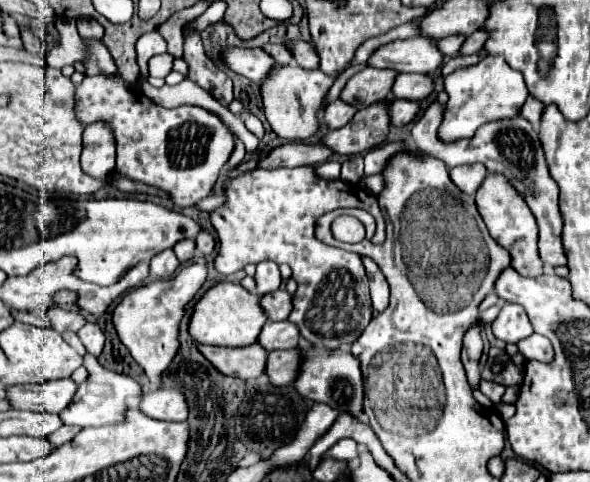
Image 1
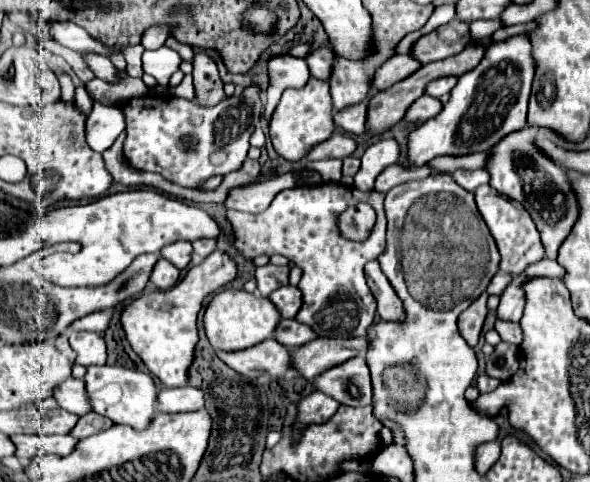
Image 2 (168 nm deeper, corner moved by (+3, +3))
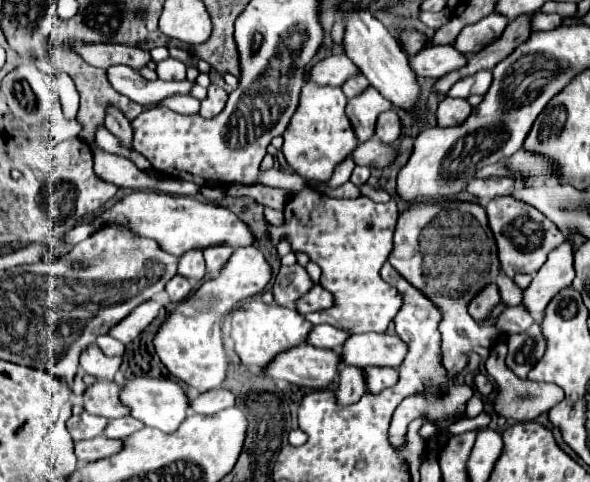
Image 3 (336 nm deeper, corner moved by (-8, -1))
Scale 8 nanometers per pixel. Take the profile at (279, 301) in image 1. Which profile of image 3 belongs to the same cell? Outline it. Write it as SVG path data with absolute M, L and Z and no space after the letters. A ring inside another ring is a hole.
M317 284L303 298L299 298L297 312L299 314L309 314L309 312L317 312L317 310L327 310L327 308L333 306L333 302L335 302L333 294Z

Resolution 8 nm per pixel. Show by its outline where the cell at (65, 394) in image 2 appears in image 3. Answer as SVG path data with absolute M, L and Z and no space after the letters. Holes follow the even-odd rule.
M97 380L87 392L83 394L83 406L89 414L105 416L105 418L123 418L129 416L131 410L119 402L121 384L115 380Z

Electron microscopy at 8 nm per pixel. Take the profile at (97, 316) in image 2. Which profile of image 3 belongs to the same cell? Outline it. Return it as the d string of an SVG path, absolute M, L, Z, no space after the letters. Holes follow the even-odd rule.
M155 300L143 302L143 306L137 306L123 322L119 322L117 326L113 326L109 330L109 334L113 338L117 338L119 342L129 344L129 342L133 342L157 318L157 314L159 314L161 308L163 306L159 302L155 302Z

